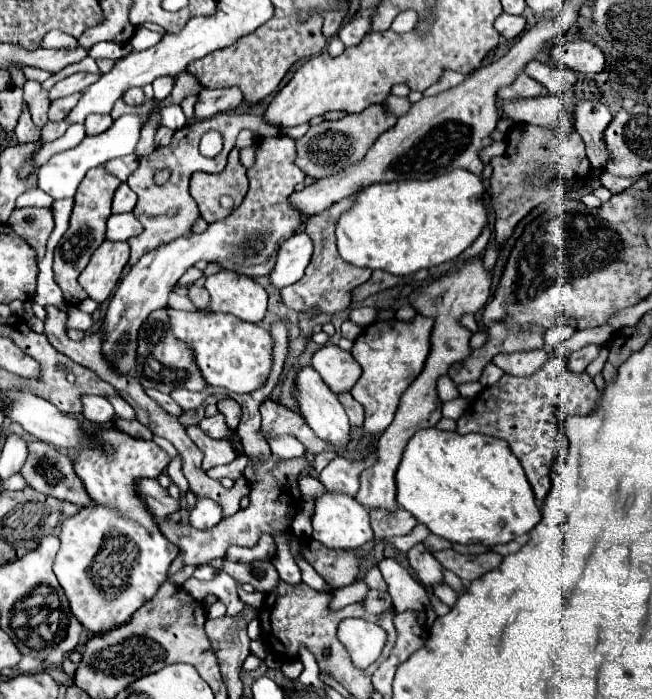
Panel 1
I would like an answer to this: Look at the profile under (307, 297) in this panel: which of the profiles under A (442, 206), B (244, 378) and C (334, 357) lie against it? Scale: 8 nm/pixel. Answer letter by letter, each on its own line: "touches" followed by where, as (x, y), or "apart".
A: touches (337, 245)
B: apart
C: apart

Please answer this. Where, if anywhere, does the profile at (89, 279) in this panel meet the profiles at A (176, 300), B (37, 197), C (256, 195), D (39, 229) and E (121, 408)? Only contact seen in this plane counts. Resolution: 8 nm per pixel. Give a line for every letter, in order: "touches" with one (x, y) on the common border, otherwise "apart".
A: apart
B: apart
C: touches (112, 292)
D: apart
E: apart

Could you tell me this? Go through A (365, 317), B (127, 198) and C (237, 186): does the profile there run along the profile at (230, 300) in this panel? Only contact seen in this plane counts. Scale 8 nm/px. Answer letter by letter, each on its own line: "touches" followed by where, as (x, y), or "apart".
A: apart
B: apart
C: apart

